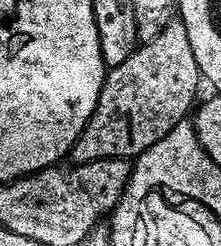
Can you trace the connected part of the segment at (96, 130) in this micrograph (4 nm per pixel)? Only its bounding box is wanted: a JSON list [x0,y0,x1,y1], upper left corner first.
[69,16,200,163]

